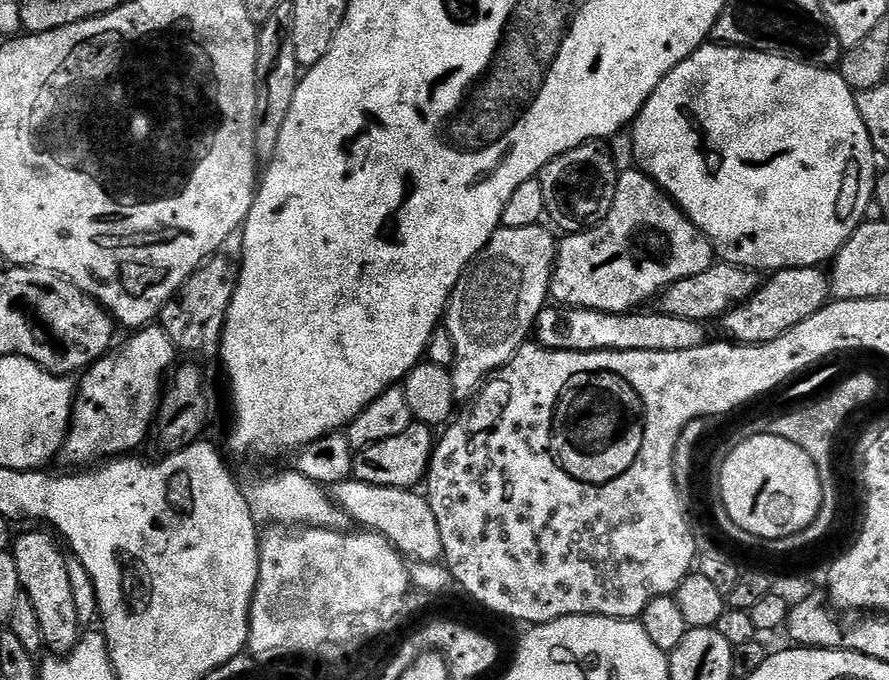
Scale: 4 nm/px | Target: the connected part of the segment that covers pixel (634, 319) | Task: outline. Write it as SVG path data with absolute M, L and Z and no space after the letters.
M546 306L540 311L540 316L536 319L534 329L535 339L542 348L552 348L556 352L665 352L666 350L694 350L702 346L709 339L708 332L703 323L699 320L687 320L686 318L674 318L666 314L663 310L656 312L644 312L648 310L633 310L631 312L603 312L602 310L590 310L589 308L565 308L563 306Z

